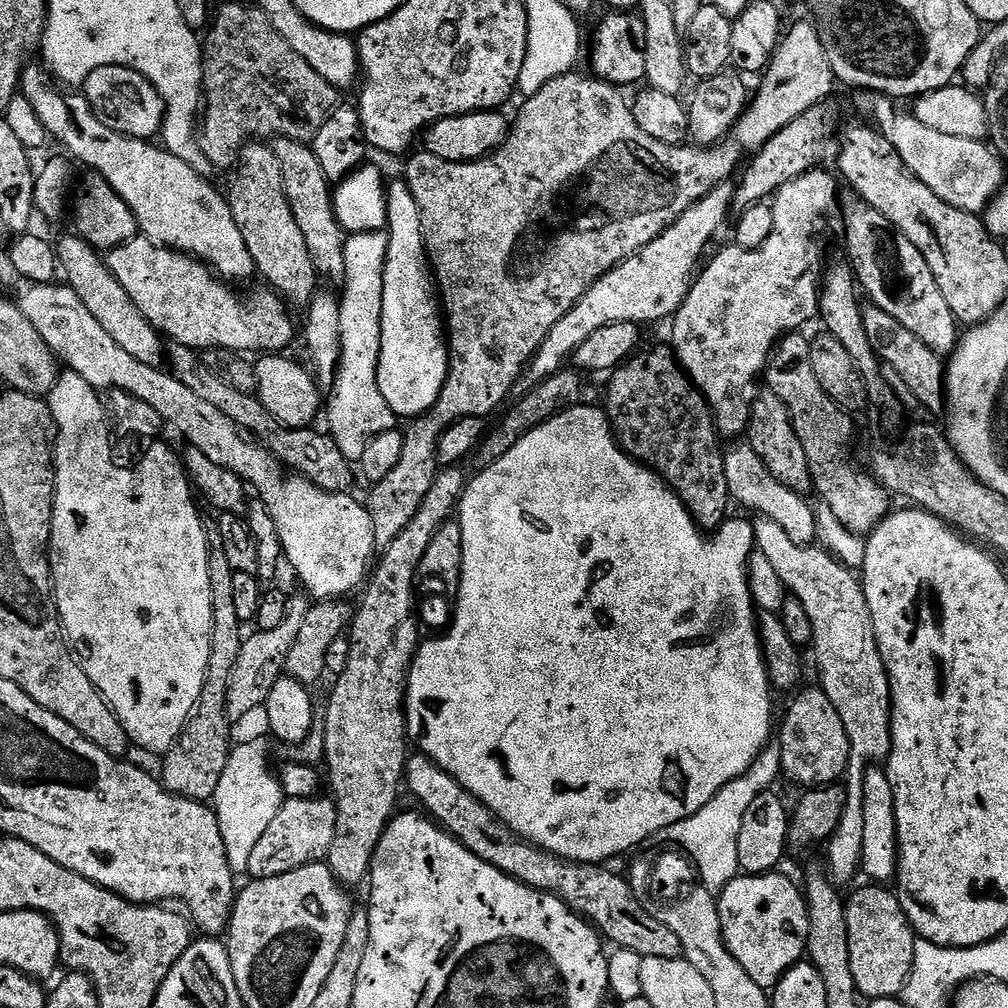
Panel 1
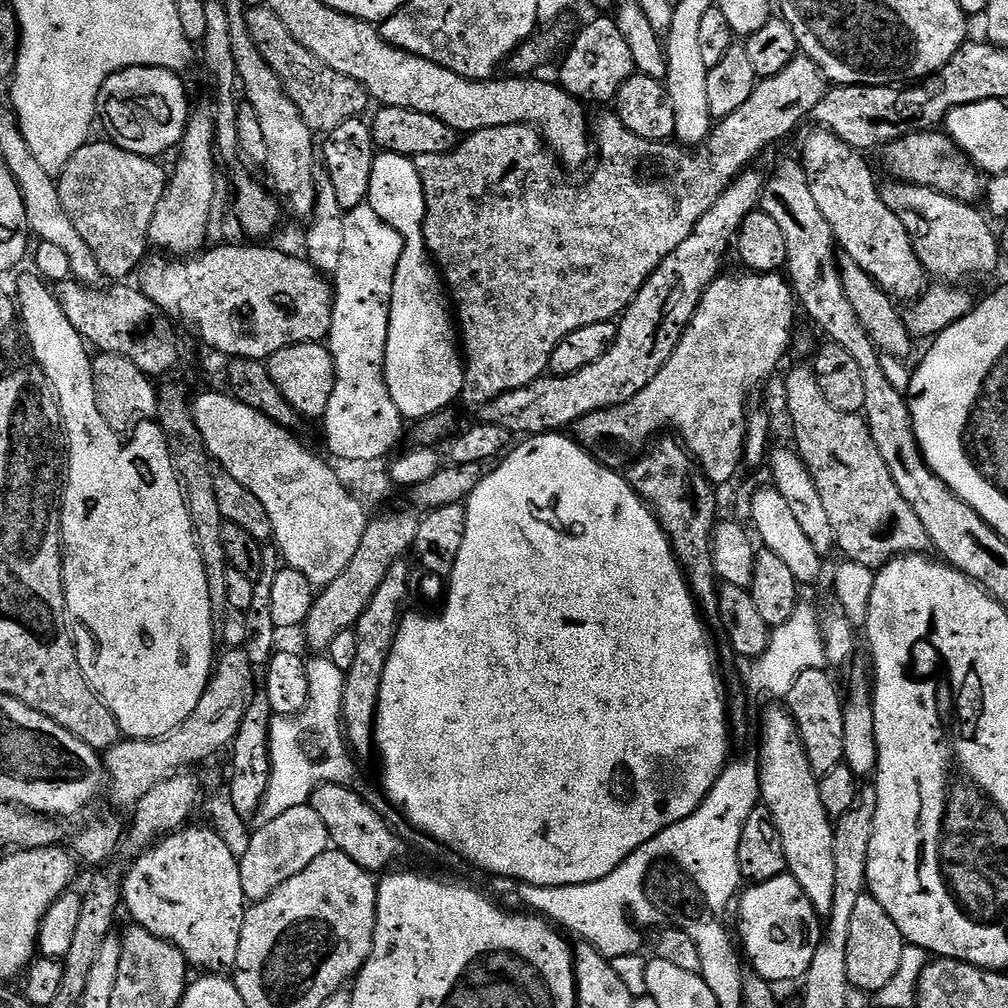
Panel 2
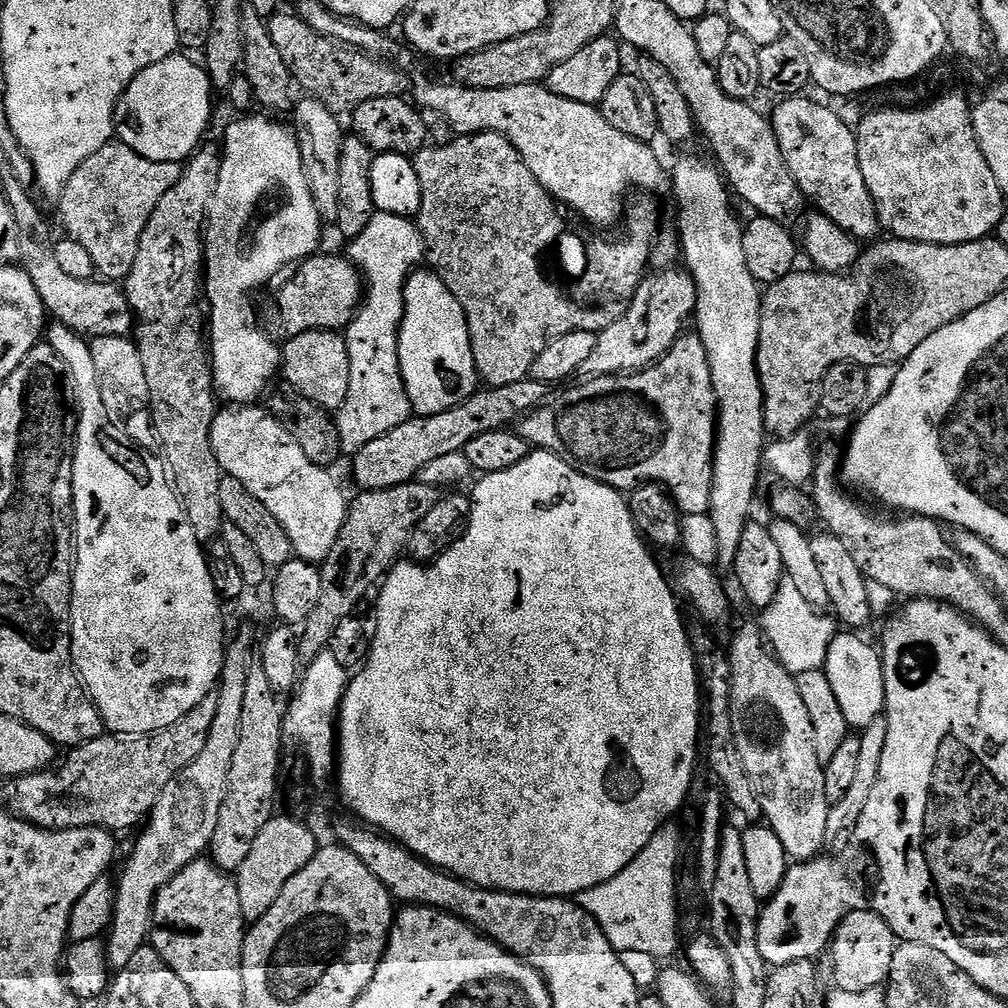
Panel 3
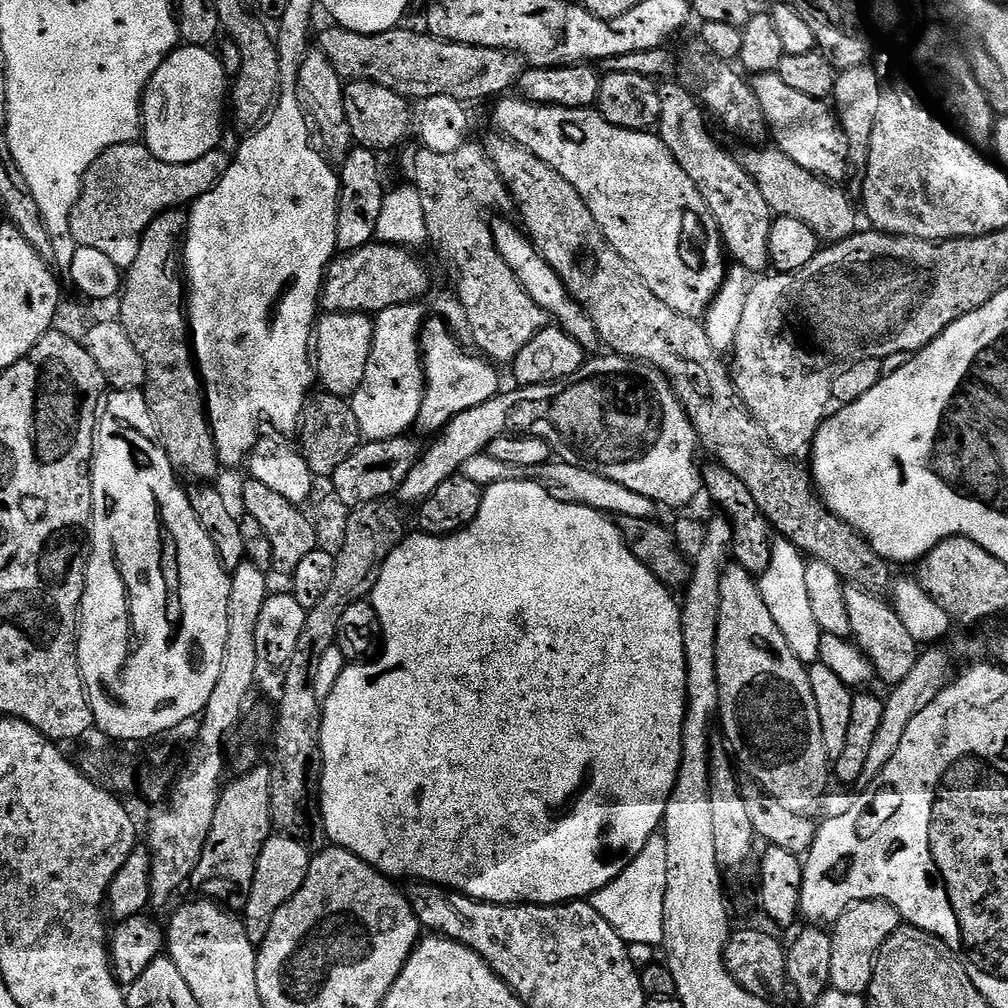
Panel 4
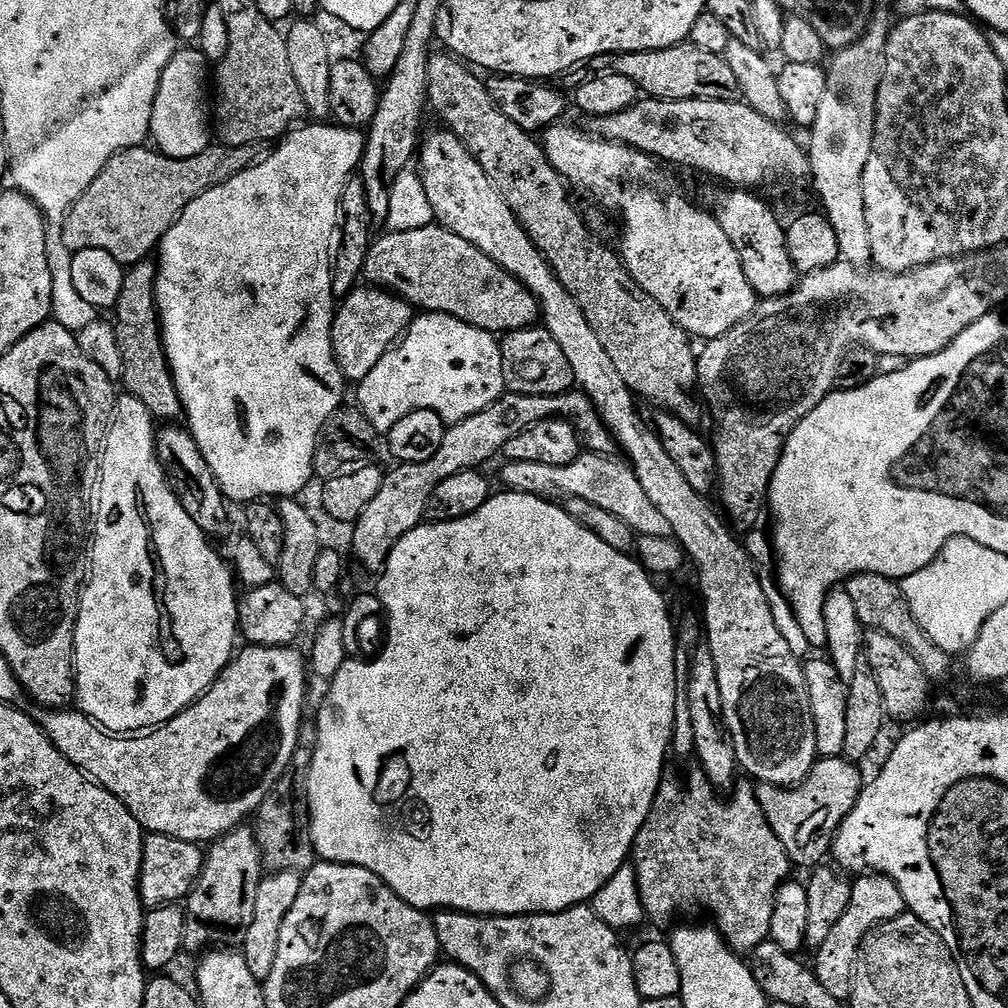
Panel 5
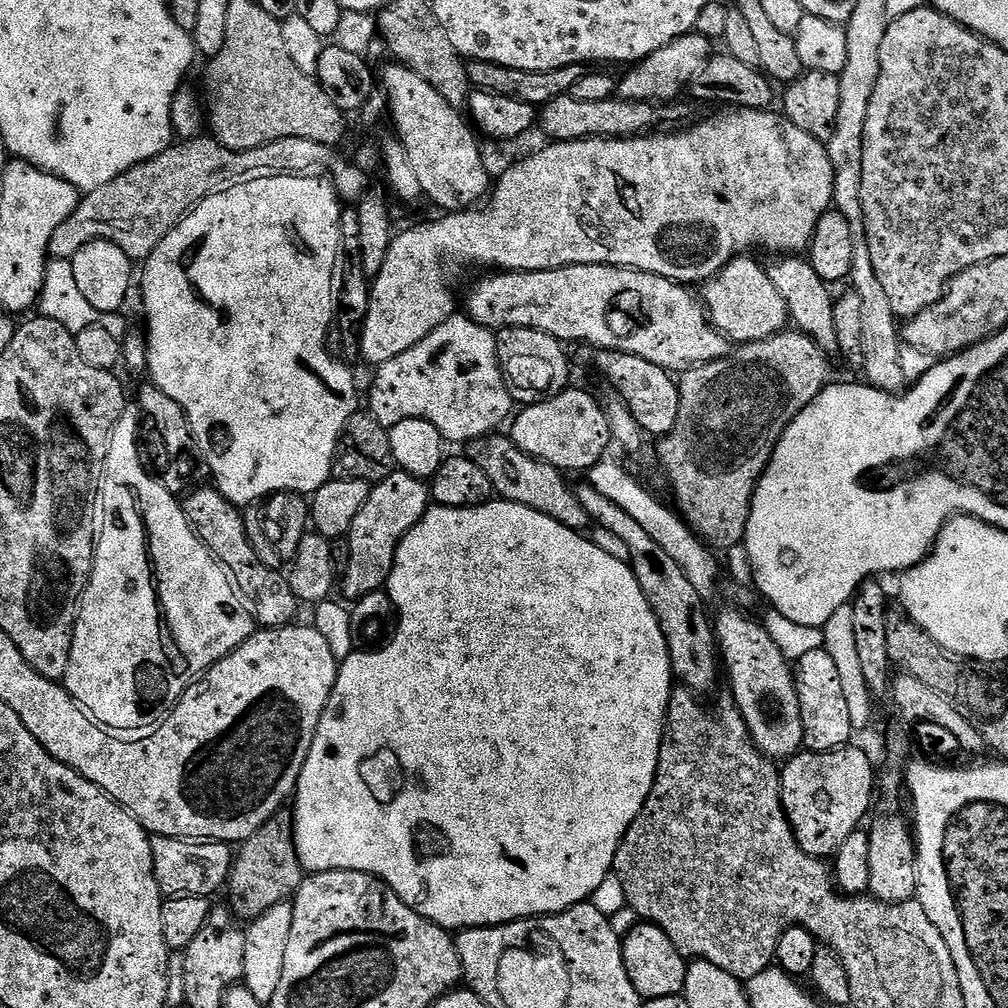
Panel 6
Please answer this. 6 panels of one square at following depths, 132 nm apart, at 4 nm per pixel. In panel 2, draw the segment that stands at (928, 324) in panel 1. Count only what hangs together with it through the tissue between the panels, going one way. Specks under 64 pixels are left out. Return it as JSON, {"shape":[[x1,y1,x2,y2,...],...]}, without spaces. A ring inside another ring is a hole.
{"shape":[[817,127,815,131,804,140,802,163,806,178,810,182,810,191,814,194,814,202,818,202,818,210,822,210,826,222,830,222,830,230,836,236,839,251,854,258,854,262,858,262,858,266,862,266,862,270,866,270,866,274,870,274,870,278,874,278,874,282,878,282,878,286,882,286,882,290,893,300,915,301,926,287,926,273,914,250,912,240,908,237,906,226,880,197,881,185,876,184,876,176,864,157,867,155,861,149,852,148,846,142,842,142,842,138,838,138,826,128]]}

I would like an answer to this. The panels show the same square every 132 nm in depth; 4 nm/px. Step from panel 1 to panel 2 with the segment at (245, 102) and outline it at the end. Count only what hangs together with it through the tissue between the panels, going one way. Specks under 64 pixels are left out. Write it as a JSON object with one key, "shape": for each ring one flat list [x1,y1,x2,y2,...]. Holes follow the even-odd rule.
{"shape":[[268,7,249,8,248,25,254,42,272,63,272,69,280,75,280,81,298,106,304,121,312,127,313,133,327,134,342,126,342,122,365,115,364,111,370,105,367,90,354,78,338,74,338,70,330,70,330,66,306,50,306,46,293,38,290,30,282,24,282,18,275,16]]}

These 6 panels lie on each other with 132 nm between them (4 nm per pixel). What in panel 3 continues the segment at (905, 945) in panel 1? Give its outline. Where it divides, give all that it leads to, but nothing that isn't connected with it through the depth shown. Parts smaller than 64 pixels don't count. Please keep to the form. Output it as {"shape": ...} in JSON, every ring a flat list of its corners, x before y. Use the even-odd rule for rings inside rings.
{"shape":[[849,911,844,921,836,928,832,937,832,974,836,978,835,987,850,994,862,994,862,990,874,990,887,985,890,962,894,962,894,950,898,941,890,926,877,912]]}

